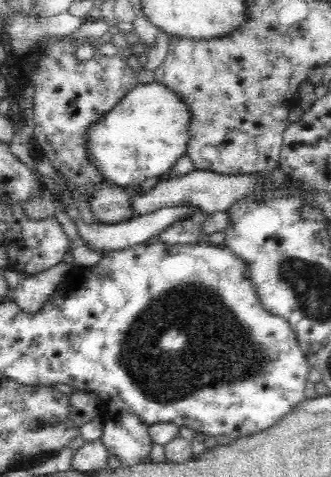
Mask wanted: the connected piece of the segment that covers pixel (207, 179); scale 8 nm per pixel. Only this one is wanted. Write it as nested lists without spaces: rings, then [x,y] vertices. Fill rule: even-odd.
[[[193,170],[187,175],[174,177],[171,179],[162,179],[157,185],[153,186],[149,191],[142,192],[135,189],[131,190],[132,206],[134,215],[145,215],[159,207],[167,207],[171,204],[189,204],[193,203],[200,207],[203,215],[215,212],[225,212],[227,207],[231,207],[231,203],[235,203],[235,199],[239,199],[245,192],[251,191],[251,181],[253,174],[245,175],[225,175],[212,172],[211,170]]]

